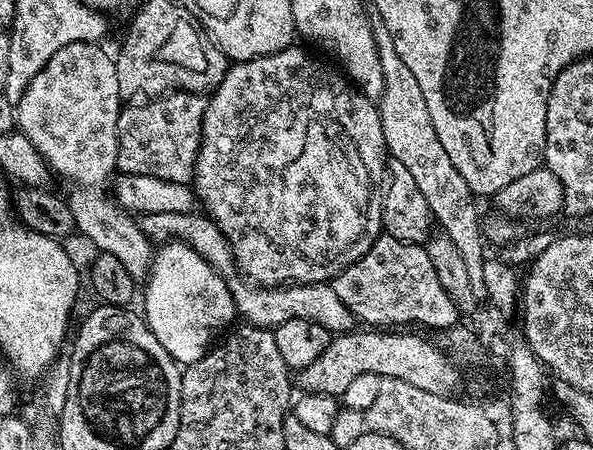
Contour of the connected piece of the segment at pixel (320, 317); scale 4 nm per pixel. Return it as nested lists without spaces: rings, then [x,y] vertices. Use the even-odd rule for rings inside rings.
[[[234,276],[227,277],[227,286],[231,288],[238,316],[243,317],[244,322],[274,330],[281,323],[289,323],[289,319],[313,319],[313,323],[321,323],[321,327],[325,327],[332,335],[350,333],[356,328],[355,316],[349,311],[349,307],[345,307],[345,303],[341,303],[341,299],[337,299],[334,284],[288,283],[278,287],[260,287],[258,284],[248,283],[242,276]]]

